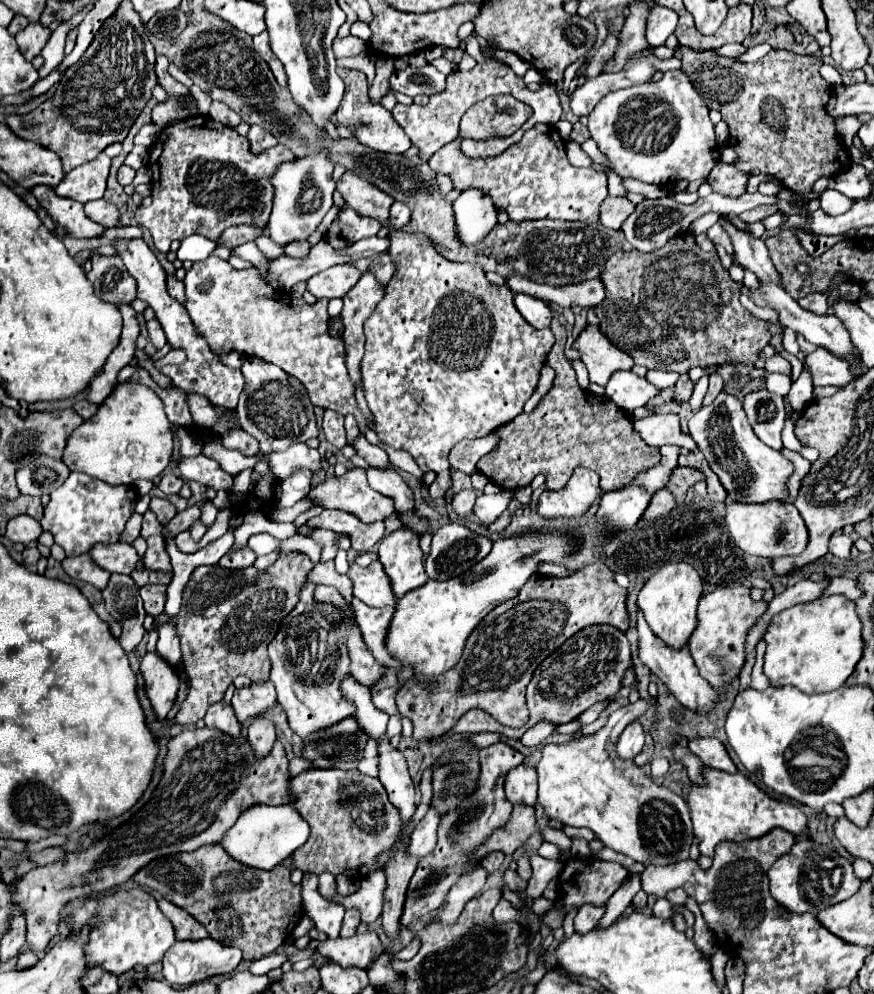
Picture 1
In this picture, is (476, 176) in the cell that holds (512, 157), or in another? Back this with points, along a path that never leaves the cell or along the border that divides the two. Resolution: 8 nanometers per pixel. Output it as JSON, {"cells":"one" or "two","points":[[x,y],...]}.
{"cells":"one","points":[[496,171]]}

